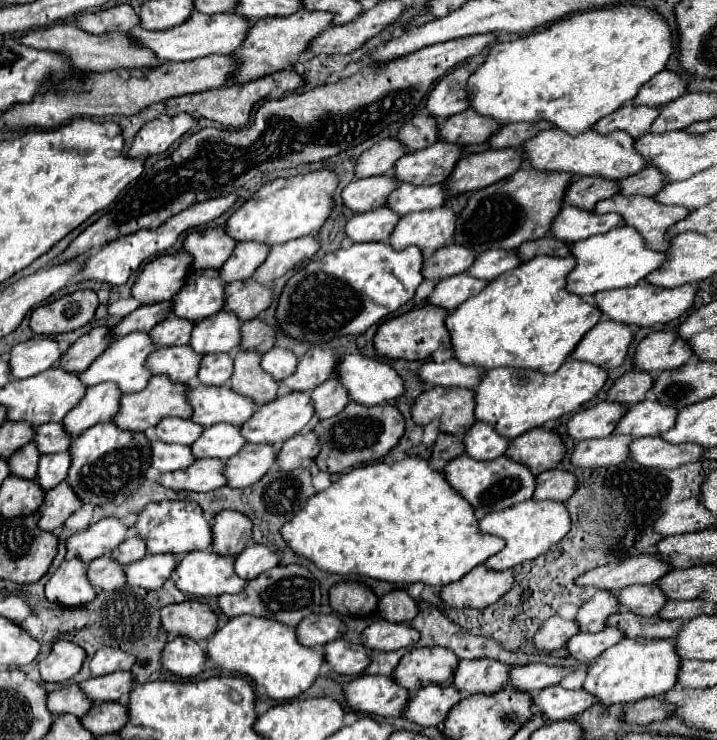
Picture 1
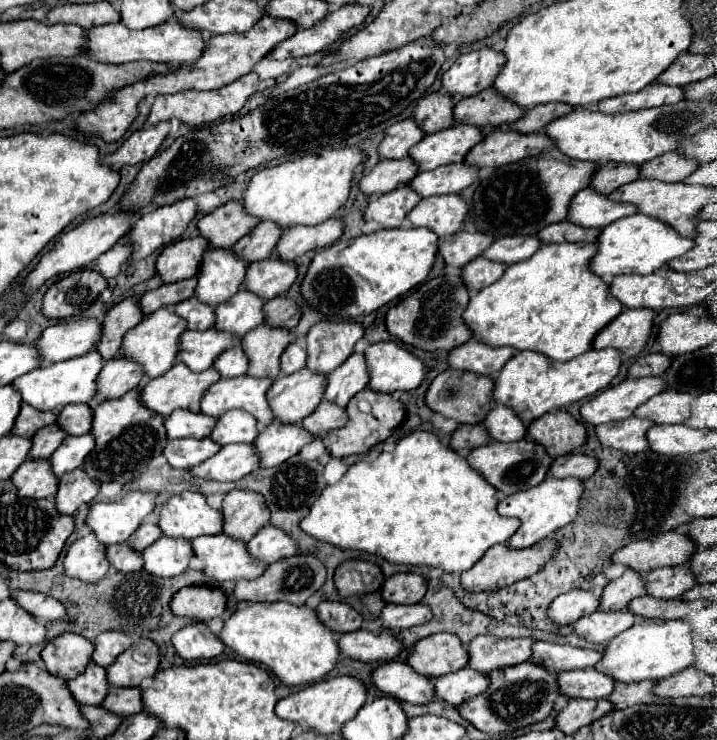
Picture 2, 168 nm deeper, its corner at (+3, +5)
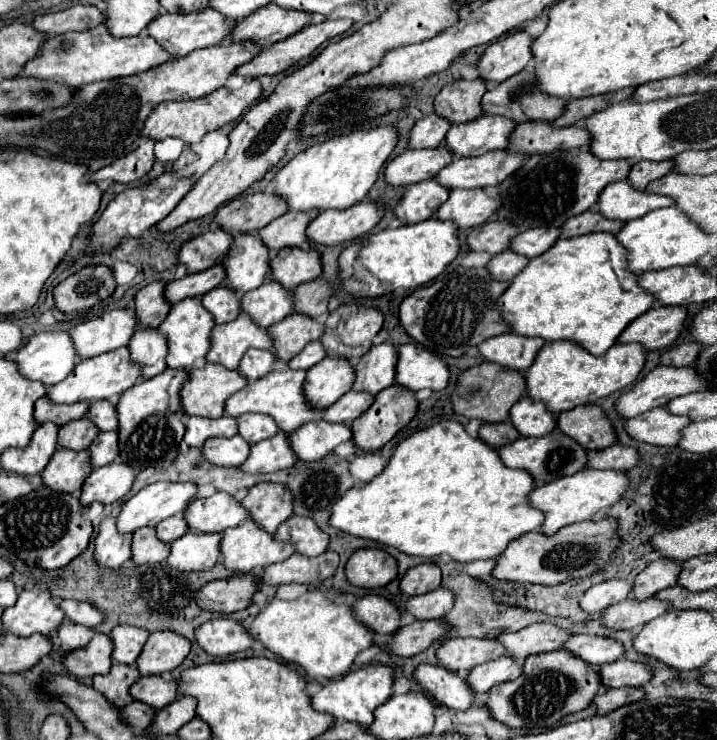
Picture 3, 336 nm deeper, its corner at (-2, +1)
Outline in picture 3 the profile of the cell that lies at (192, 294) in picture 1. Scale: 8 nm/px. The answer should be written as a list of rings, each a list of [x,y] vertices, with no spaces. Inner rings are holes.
[[[259,234],[235,236],[229,254],[223,260],[227,278],[221,286],[229,286],[237,292],[249,292],[269,280],[271,250],[259,238]]]

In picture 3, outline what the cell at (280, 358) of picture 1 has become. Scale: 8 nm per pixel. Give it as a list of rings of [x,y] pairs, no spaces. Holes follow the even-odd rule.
[[[315,340],[315,342],[309,342],[297,356],[293,356],[289,360],[289,368],[293,368],[293,370],[309,370],[317,362],[321,362],[325,356],[327,354],[325,354],[325,348],[321,346],[321,340]]]

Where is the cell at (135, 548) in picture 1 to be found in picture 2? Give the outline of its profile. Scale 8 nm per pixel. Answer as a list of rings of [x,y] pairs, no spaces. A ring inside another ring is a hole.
[[[152,512],[144,518],[140,528],[126,542],[128,542],[128,546],[132,546],[140,554],[144,548],[154,544],[160,536],[162,534],[160,534],[160,528],[158,528],[158,515]]]

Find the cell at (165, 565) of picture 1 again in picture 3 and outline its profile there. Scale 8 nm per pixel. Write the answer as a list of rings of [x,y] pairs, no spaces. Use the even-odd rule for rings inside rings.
[[[187,532],[171,544],[167,558],[175,570],[209,570],[219,560],[221,534],[195,534]]]

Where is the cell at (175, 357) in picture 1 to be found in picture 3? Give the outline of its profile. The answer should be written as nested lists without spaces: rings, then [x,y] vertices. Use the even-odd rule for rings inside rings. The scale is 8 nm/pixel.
[[[241,312],[233,322],[215,326],[207,360],[227,368],[239,368],[239,362],[249,348],[271,350],[273,340],[267,328],[257,326],[245,312]]]

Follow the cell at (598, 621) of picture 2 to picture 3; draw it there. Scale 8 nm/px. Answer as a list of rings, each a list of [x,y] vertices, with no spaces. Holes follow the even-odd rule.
[[[629,596],[625,598],[625,602],[609,606],[609,610],[605,610],[603,614],[603,622],[615,630],[637,630],[651,622],[653,618],[665,614],[669,608],[671,608],[669,602],[661,602],[655,596],[645,600]]]

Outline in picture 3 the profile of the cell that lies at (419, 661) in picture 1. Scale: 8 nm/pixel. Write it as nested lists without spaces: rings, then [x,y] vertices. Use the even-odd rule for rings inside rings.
[[[447,638],[437,656],[441,666],[455,672],[467,672],[477,664],[495,660],[505,654],[505,646],[489,638]]]

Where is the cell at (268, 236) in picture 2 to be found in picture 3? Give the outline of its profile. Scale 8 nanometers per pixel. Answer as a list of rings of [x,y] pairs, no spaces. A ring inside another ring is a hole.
[[[285,212],[283,216],[275,218],[271,224],[259,230],[259,236],[271,250],[281,250],[285,246],[297,246],[297,248],[307,248],[309,238],[305,234],[309,222],[317,214],[293,214]]]

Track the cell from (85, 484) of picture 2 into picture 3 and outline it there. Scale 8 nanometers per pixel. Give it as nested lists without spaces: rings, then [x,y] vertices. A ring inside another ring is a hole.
[[[113,462],[103,468],[95,468],[91,476],[83,482],[81,504],[89,506],[95,500],[101,504],[113,504],[131,490],[133,480],[135,480],[133,466]]]

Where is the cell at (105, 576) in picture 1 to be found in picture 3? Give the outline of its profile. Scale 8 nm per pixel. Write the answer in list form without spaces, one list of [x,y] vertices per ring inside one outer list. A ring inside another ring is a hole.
[[[141,528],[133,532],[133,562],[135,564],[157,564],[167,560],[169,544],[161,542],[155,528]]]

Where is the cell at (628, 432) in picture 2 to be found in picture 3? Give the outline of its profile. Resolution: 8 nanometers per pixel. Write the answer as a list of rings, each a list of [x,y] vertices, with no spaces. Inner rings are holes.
[[[665,406],[647,410],[635,418],[629,418],[625,430],[631,438],[649,442],[655,446],[675,446],[681,440],[681,430],[689,426],[691,418],[669,414]]]

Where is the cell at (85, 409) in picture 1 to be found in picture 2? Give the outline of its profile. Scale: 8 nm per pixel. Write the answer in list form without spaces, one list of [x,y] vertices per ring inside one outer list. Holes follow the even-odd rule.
[[[128,358],[106,360],[102,372],[98,374],[96,396],[92,398],[92,402],[88,402],[88,406],[124,396],[126,392],[134,390],[142,382],[142,378],[144,378],[144,370],[140,368],[140,364]]]

